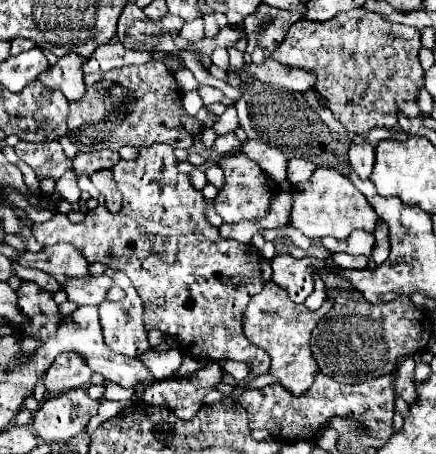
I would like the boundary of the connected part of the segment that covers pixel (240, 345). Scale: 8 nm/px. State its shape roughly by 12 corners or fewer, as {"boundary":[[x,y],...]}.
{"boundary":[[172,147],[110,169],[118,213],[34,225],[122,269],[198,359],[270,357],[242,314],[272,259],[220,237]]}

